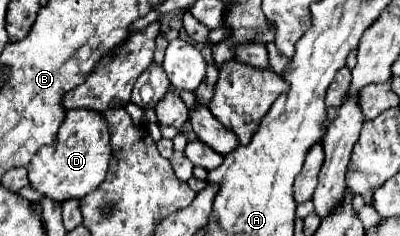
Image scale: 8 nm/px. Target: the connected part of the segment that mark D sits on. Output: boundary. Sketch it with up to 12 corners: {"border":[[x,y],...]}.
{"border":[[70,110],[28,166],[36,192],[84,198],[104,180],[110,136],[92,110]]}

